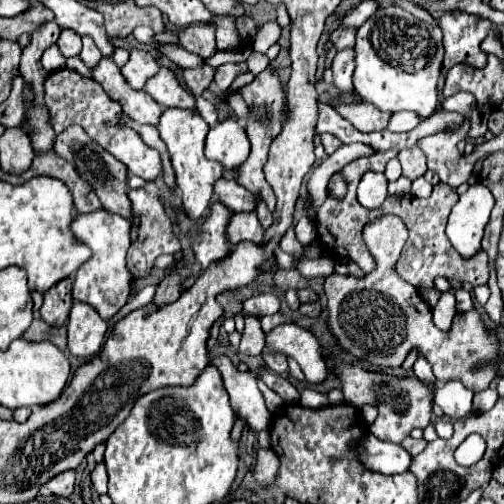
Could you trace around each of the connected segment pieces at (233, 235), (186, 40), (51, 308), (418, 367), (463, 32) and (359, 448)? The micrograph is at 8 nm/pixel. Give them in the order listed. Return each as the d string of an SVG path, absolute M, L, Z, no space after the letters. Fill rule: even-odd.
M233 213L229 229L227 229L227 237L229 237L231 245L237 245L241 241L251 241L255 245L263 245L265 229L259 223L255 213Z
M211 25L185 27L179 33L179 41L181 41L183 49L187 49L203 59L209 59L215 55L215 29Z
M63 279L45 295L45 301L39 309L41 319L51 327L63 327L69 319L69 311L73 305L71 297L71 279Z
M423 355L417 357L417 361L415 361L415 365L413 365L413 371L415 371L415 375L417 375L419 379L423 379L423 381L429 381L429 383L435 381L435 375L433 375L433 371L431 371L431 367L429 367L429 363L427 363L427 359L425 359Z
M455 11L455 13L443 13L437 19L437 25L443 31L445 75L447 69L457 63L469 63L471 67L485 67L487 53L481 51L481 41L493 27L489 19L471 15L467 11Z
M367 433L361 441L351 445L357 453L357 459L367 465L367 469L381 475L405 473L411 465L411 455L397 443L381 441L375 435Z

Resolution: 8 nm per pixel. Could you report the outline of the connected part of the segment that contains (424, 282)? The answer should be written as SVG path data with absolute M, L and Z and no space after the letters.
M439 183L433 187L433 193L427 197L427 217L425 217L425 203L419 199L403 199L403 215L399 215L407 229L411 229L411 247L403 247L401 253L401 263L397 263L395 271L399 273L401 279L411 283L413 287L433 287L433 279L437 275L447 277L447 279L459 279L459 281L469 281L473 287L485 285L489 279L489 269L487 269L487 253L481 251L471 259L463 259L453 245L449 243L445 235L445 225L447 217L457 203L457 193L445 183Z

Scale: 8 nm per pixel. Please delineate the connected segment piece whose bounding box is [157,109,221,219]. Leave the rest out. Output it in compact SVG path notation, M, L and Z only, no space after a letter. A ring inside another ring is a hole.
M165 109L157 129L171 155L171 163L173 163L173 169L177 175L177 187L183 193L183 211L191 219L199 219L211 201L215 181L221 179L221 163L209 161L203 155L203 145L205 145L209 125L203 121L203 117L197 111Z

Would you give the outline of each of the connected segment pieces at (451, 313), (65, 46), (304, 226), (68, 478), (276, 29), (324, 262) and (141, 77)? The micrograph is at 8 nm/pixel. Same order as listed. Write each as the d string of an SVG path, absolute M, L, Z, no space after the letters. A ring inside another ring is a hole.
M443 293L441 299L439 299L439 303L433 307L431 313L433 313L433 321L435 321L437 329L449 331L451 321L453 321L453 317L455 317L455 313L457 313L453 293Z
M63 29L57 39L57 47L63 53L63 57L75 57L81 53L81 37L69 29Z
M301 218L295 224L295 234L300 243L307 245L317 237L317 229L309 218Z
M65 471L57 477L53 477L45 487L59 497L69 497L73 493L73 485L75 485L75 471Z
M277 21L265 23L265 25L259 29L257 37L255 37L253 51L257 51L257 53L267 53L269 47L279 41L279 37L281 37L281 27L279 27L279 23L277 23Z
M317 257L317 259L301 259L297 265L297 271L311 279L311 277L327 277L333 273L333 261L327 257Z
M133 49L131 51L131 59L127 61L127 65L121 69L121 73L123 73L123 77L127 79L127 83L133 87L133 89L145 89L145 83L153 77L153 75L157 75L157 71L159 71L159 65L157 65L157 61L149 55L149 53L145 53L145 51L141 51L141 49Z

